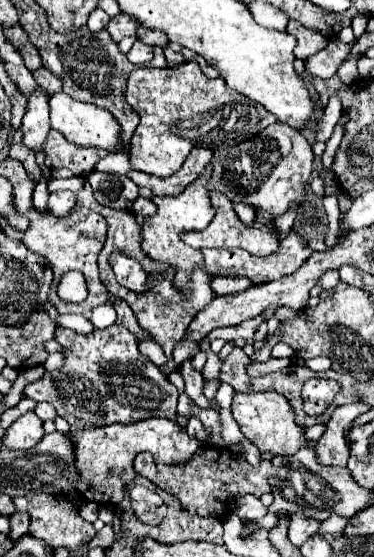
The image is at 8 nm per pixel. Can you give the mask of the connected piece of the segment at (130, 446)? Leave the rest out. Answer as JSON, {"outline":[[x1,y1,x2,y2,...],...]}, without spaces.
{"outline":[[156,417,132,425,114,423,98,429,76,429,66,435,72,437,72,449,76,449,74,465,78,469,78,479,72,481,72,487,80,495,84,495,86,501,94,501,98,505,114,505,124,497,124,483,136,476,132,469,132,461,138,453,148,451,156,463,182,465,200,447,200,441,188,437,184,427,178,427,174,421]]}

